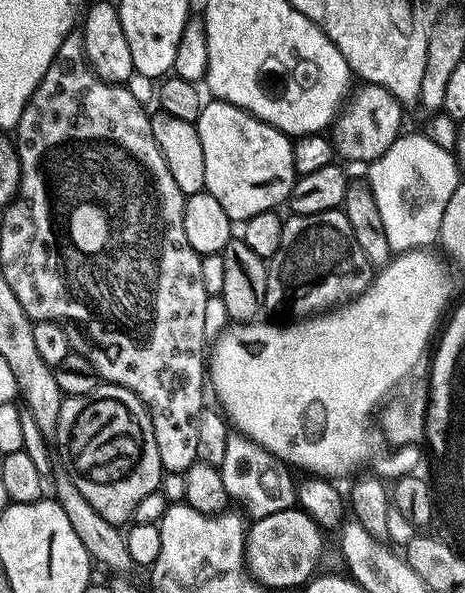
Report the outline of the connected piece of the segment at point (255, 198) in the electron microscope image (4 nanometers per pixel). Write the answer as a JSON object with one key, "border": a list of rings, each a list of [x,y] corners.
{"border":[[[209,100],[202,105],[201,115],[195,123],[199,132],[199,141],[203,144],[203,164],[207,167],[205,190],[215,200],[219,200],[223,212],[237,224],[244,224],[251,216],[259,212],[277,210],[288,199],[295,179],[298,177],[293,167],[293,142],[290,135],[284,134],[273,126],[261,122],[255,115],[230,102]]]}

